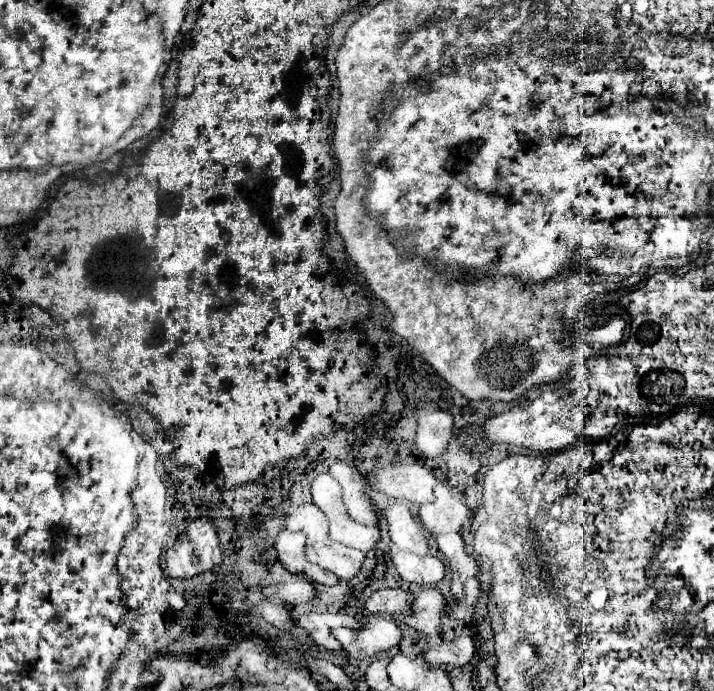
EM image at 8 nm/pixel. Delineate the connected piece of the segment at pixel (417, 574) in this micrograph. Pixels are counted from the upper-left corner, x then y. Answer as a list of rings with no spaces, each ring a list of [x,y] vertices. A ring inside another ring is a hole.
[[[392,547],[390,553],[400,577],[412,585],[434,587],[444,579],[444,563],[438,557],[418,557],[414,553],[404,553],[396,547]]]

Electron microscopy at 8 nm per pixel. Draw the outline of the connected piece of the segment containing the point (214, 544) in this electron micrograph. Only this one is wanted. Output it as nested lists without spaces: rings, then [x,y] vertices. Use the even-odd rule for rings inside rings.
[[[210,517],[190,519],[184,533],[180,533],[174,545],[166,551],[168,577],[190,579],[220,565],[222,551],[218,545],[220,539]]]

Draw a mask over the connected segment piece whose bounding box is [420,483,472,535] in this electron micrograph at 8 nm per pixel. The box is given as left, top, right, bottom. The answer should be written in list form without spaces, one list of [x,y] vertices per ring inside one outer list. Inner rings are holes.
[[[438,485],[436,487],[436,501],[422,505],[420,507],[420,519],[422,525],[432,533],[444,533],[446,531],[454,531],[454,525],[462,523],[462,515],[472,515],[470,509],[452,495],[452,491],[446,485]]]

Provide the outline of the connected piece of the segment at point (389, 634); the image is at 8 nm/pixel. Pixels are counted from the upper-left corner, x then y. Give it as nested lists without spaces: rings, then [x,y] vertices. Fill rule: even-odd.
[[[380,615],[368,617],[364,629],[344,629],[342,633],[338,633],[338,641],[354,659],[370,659],[382,651],[396,647],[400,639],[400,627],[394,621],[384,619]]]

